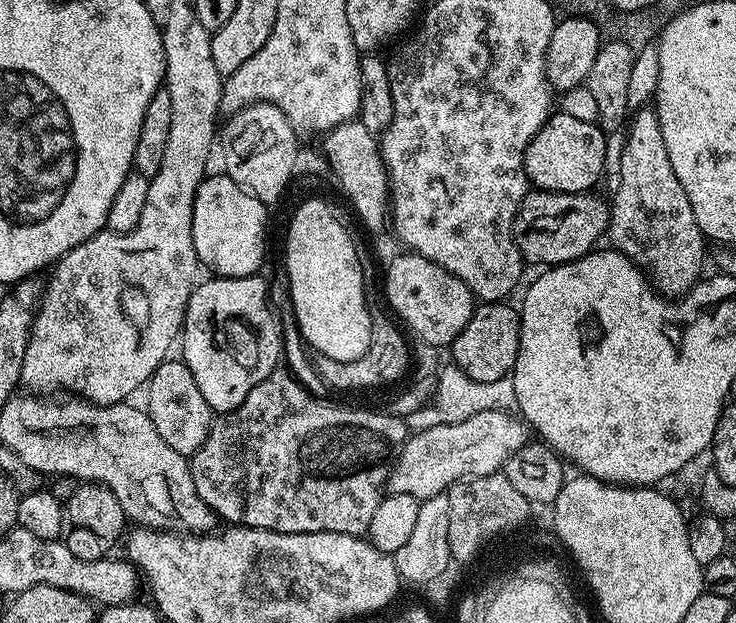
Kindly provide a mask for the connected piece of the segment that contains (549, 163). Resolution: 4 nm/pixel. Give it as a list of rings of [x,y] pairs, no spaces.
[[[563,110],[553,111],[548,121],[526,146],[524,169],[533,189],[545,192],[587,192],[595,189],[608,160],[608,140],[599,123],[570,118]]]

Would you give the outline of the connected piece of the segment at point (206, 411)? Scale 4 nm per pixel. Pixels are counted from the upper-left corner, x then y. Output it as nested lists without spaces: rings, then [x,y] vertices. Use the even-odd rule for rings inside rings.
[[[169,358],[158,366],[158,370],[154,370],[152,379],[146,385],[147,392],[146,411],[154,422],[154,430],[158,430],[162,439],[173,450],[178,450],[178,454],[192,457],[206,442],[214,419],[212,408],[206,398],[202,398],[202,390],[198,390],[198,382],[194,382],[194,374],[190,374],[183,359]]]

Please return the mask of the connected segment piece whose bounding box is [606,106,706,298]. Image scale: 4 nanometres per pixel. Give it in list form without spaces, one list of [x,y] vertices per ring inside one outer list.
[[[655,107],[635,109],[627,121],[627,128],[628,137],[620,152],[620,177],[616,180],[616,193],[610,196],[606,236],[612,239],[611,247],[633,260],[663,295],[679,298],[701,279],[704,256],[706,260],[706,238],[694,218],[690,198],[686,198],[686,190],[682,190],[682,182],[678,182],[678,174],[674,174],[674,166],[670,166],[670,154],[666,154],[666,142],[662,142],[662,126],[658,126]]]

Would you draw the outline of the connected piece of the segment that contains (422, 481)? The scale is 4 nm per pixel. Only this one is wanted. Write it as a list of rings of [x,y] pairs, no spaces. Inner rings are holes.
[[[482,410],[462,422],[413,431],[393,463],[387,491],[410,494],[421,501],[445,495],[459,480],[497,475],[504,463],[530,440],[528,425],[519,415],[512,414],[508,410]]]

